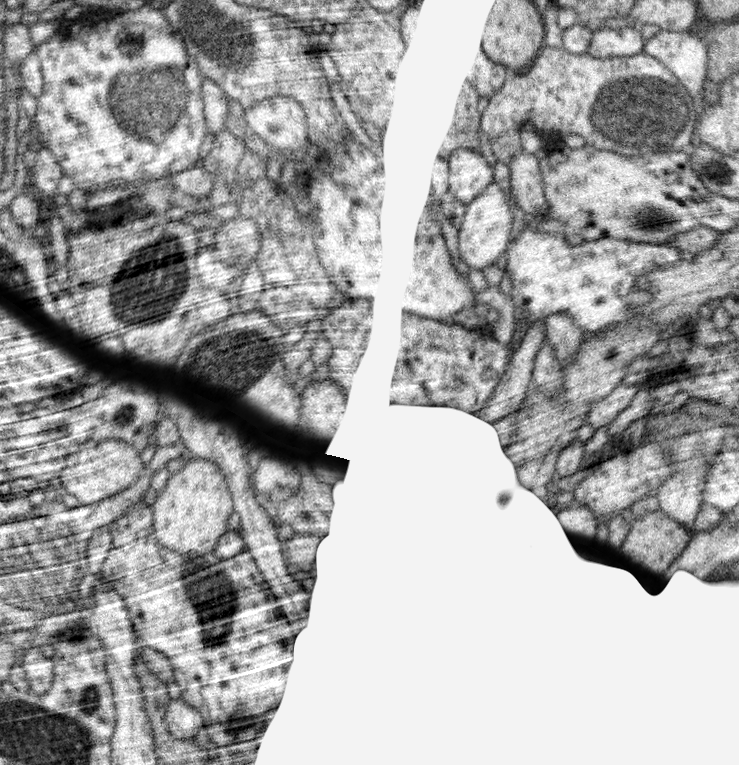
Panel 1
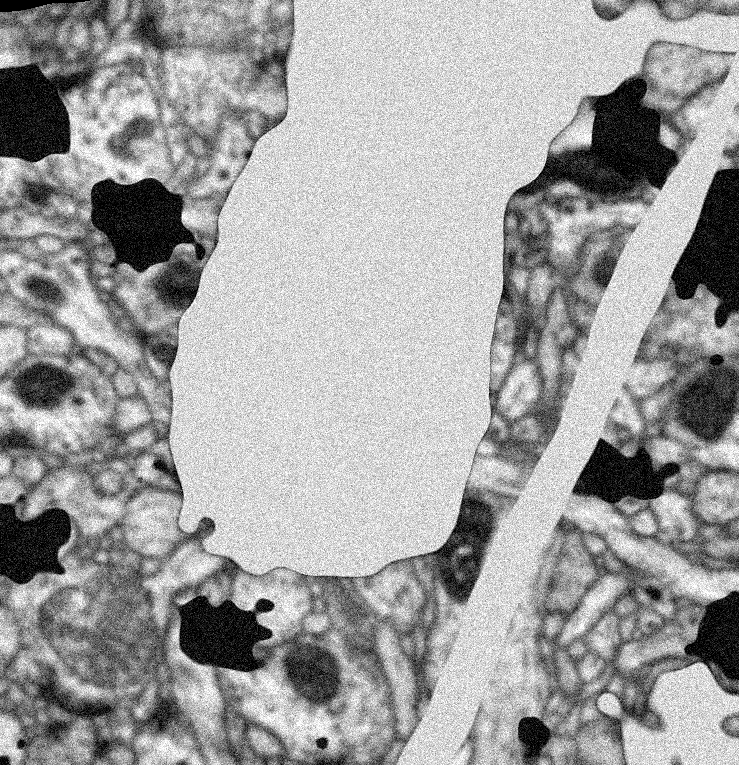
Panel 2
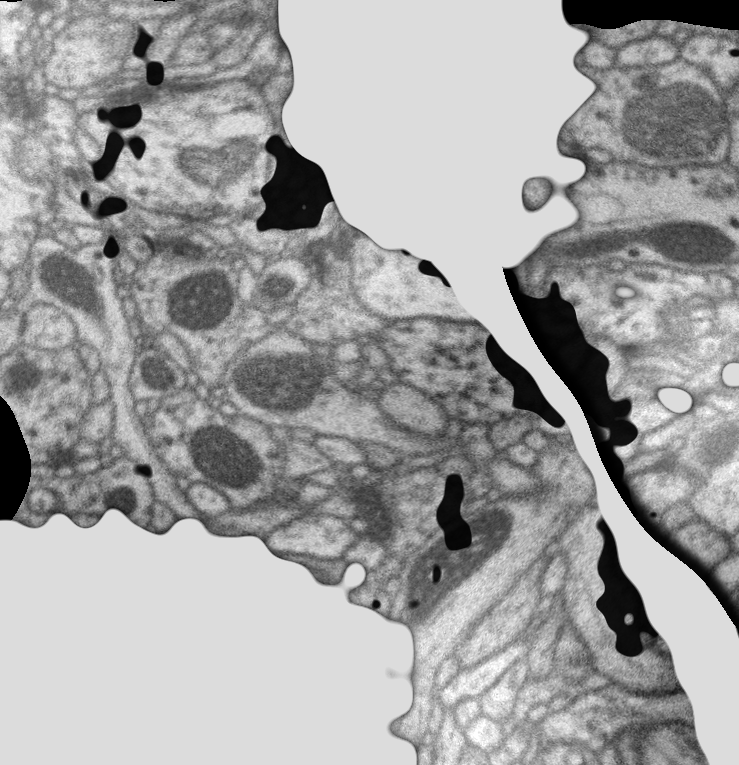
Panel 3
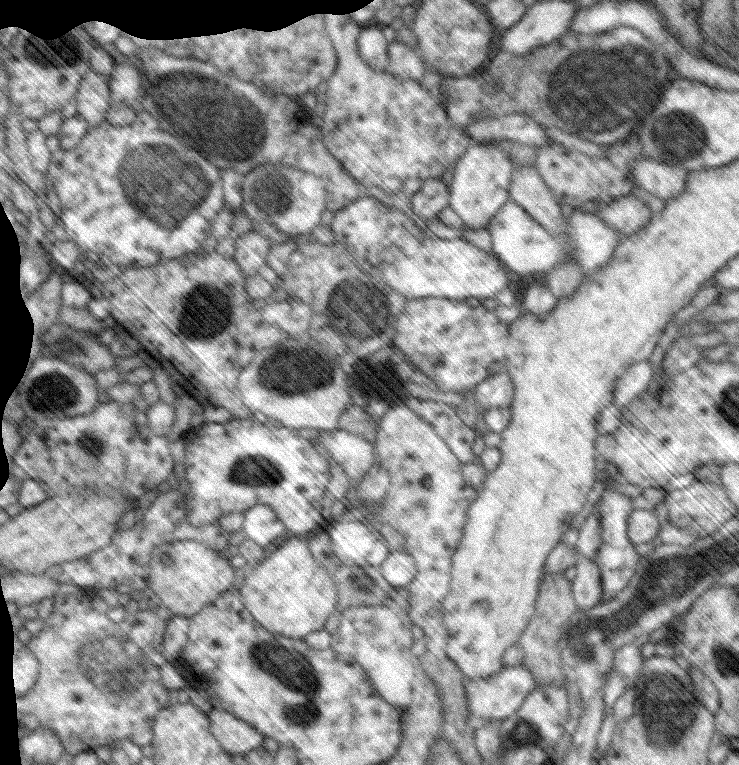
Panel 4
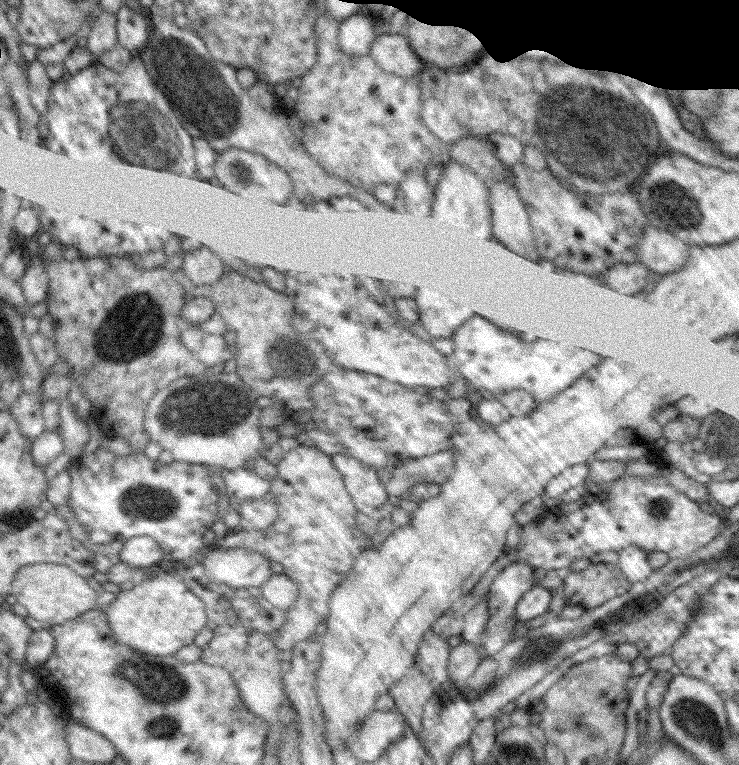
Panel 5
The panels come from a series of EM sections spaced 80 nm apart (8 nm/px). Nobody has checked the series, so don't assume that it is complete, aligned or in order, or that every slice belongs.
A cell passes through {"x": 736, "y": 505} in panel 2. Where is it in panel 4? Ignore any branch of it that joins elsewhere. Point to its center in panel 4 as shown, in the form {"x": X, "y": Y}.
{"x": 702, "y": 508}

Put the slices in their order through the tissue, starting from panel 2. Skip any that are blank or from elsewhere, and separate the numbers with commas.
2, 3, 1, 5, 4

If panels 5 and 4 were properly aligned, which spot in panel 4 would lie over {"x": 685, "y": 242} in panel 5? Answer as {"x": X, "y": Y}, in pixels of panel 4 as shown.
{"x": 694, "y": 167}

